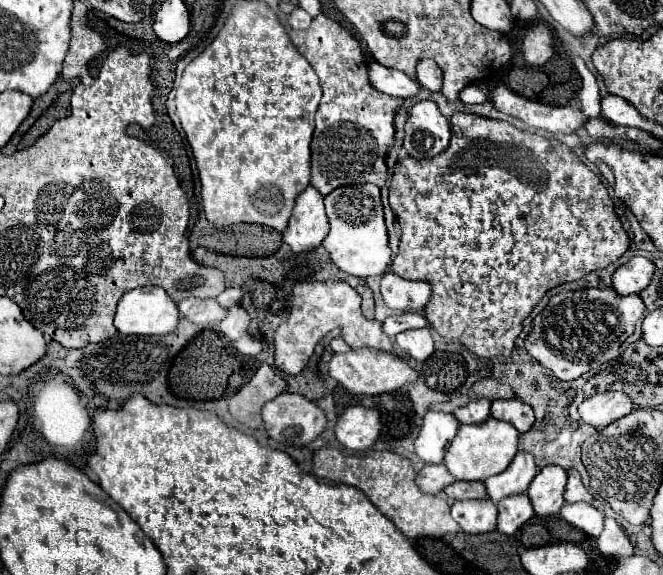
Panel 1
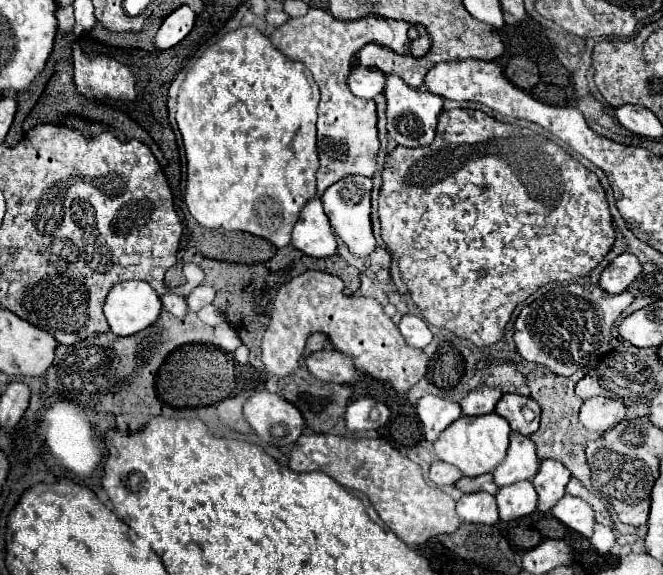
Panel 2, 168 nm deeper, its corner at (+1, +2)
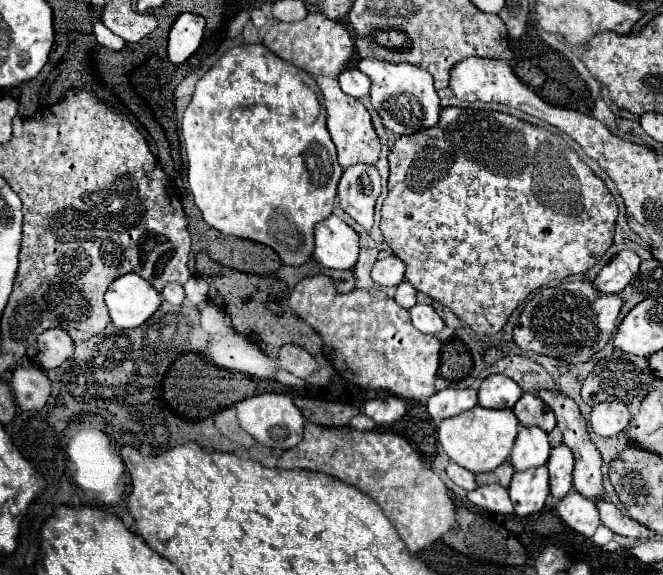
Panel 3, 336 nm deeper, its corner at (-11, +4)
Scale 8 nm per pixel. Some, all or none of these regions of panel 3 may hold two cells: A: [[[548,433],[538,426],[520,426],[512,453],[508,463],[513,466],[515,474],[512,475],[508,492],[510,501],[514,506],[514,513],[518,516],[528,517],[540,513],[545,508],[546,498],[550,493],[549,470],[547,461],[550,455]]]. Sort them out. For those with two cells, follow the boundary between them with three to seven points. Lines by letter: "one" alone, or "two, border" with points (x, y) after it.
A: two, border (546, 465), (539, 465), (515, 472)

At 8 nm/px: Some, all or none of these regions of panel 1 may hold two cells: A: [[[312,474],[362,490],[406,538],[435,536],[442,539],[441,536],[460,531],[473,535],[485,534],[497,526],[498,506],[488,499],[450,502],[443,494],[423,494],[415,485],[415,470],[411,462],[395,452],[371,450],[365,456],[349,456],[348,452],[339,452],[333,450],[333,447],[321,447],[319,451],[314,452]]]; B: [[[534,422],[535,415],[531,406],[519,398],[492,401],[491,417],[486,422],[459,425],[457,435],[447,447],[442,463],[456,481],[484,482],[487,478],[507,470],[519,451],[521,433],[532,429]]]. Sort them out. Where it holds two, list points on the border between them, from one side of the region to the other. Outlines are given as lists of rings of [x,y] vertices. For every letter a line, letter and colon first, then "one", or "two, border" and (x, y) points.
A: two, border (451, 502), (451, 517), (461, 530)
B: two, border (491, 417), (508, 421), (520, 434)

